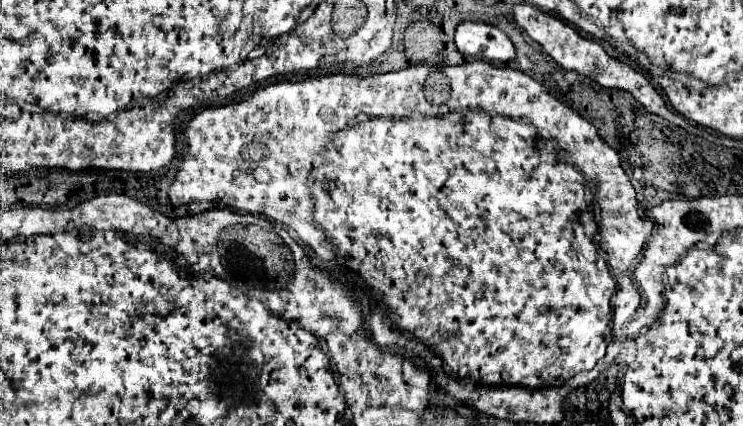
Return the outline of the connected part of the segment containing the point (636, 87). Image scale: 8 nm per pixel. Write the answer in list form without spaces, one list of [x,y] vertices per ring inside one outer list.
[[[517,4],[517,6],[515,6],[515,20],[517,20],[517,24],[519,24],[519,26],[521,26],[521,28],[523,28],[523,30],[525,30],[525,32],[563,68],[563,70],[573,70],[573,72],[577,72],[577,74],[583,74],[583,76],[591,78],[593,82],[597,82],[597,84],[603,86],[603,88],[625,90],[625,92],[629,92],[635,100],[639,100],[641,106],[643,106],[647,112],[651,112],[651,114],[655,114],[655,116],[661,116],[661,118],[665,118],[665,120],[669,120],[669,122],[673,122],[673,124],[685,128],[687,132],[693,132],[693,130],[695,130],[695,126],[691,126],[683,116],[671,112],[671,110],[665,106],[665,100],[659,96],[659,92],[649,84],[649,80],[647,80],[641,72],[637,72],[637,70],[633,70],[631,66],[627,66],[627,64],[623,64],[623,62],[619,62],[619,60],[607,56],[607,52],[603,50],[603,46],[601,46],[599,42],[581,38],[581,34],[579,34],[575,28],[571,28],[569,24],[565,24],[565,22],[559,20],[557,16],[547,14],[547,12],[539,10],[539,8],[535,8],[535,6],[529,6],[529,4]]]

